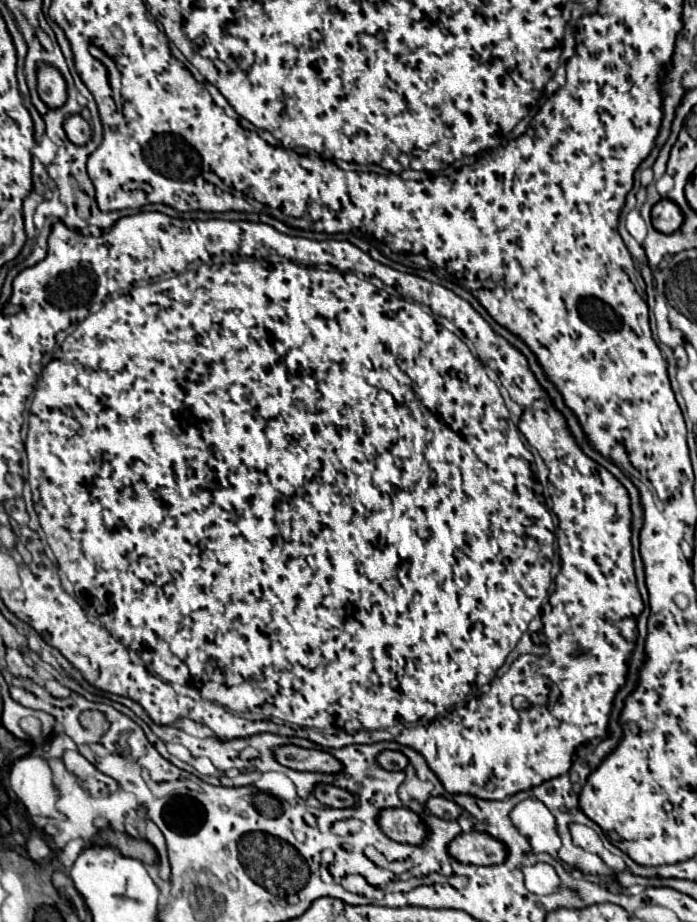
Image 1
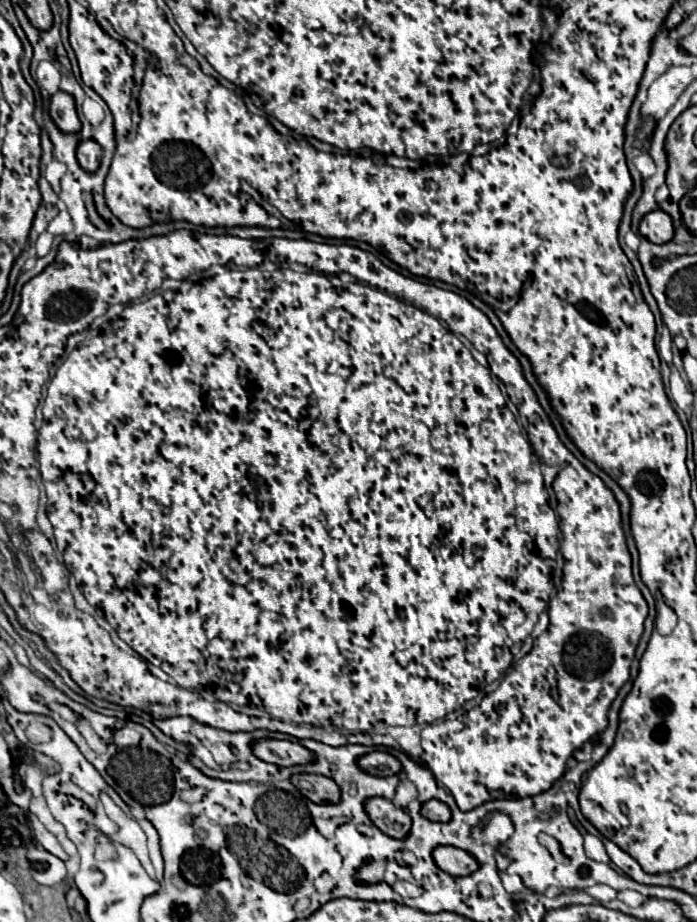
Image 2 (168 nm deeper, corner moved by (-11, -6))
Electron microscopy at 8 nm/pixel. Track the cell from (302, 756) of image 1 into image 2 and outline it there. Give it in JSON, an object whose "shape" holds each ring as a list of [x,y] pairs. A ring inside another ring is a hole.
{"shape":[[[256,739],[250,743],[250,747],[258,759],[280,767],[310,763],[314,759],[314,755],[306,747],[288,739]]]}

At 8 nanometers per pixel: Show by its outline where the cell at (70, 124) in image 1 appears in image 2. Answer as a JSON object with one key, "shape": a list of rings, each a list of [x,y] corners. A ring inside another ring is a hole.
{"shape":[[[82,141],[76,149],[76,157],[78,157],[78,163],[84,171],[88,173],[94,173],[100,165],[100,159],[102,159],[102,149],[96,141]]]}

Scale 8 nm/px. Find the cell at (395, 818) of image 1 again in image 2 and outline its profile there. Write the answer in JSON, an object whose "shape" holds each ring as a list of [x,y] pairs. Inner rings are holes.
{"shape":[[[370,797],[364,803],[364,809],[368,813],[368,817],[372,819],[372,823],[386,835],[394,837],[394,839],[404,839],[410,831],[410,815],[396,807],[392,801],[384,799],[384,797]]]}

